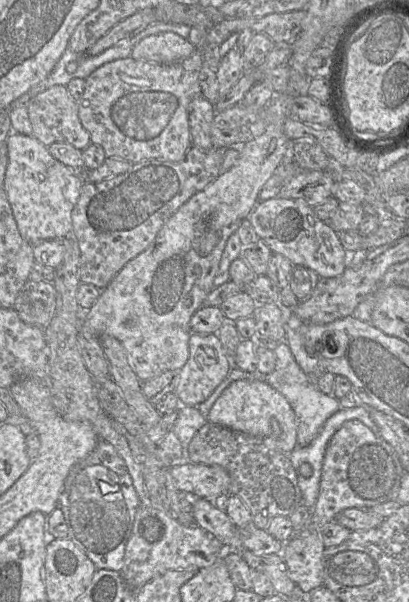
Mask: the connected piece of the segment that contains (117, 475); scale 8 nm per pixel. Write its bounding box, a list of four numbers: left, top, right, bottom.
[58,439,139,572]

